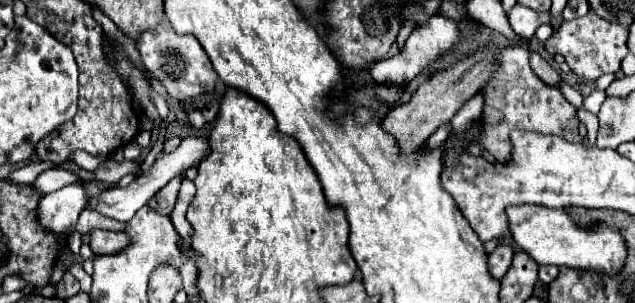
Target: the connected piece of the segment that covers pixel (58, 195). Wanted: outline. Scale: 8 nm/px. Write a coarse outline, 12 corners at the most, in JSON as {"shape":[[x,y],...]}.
{"shape":[[84,183],[48,193],[38,221],[48,231],[72,233],[88,205]]}

